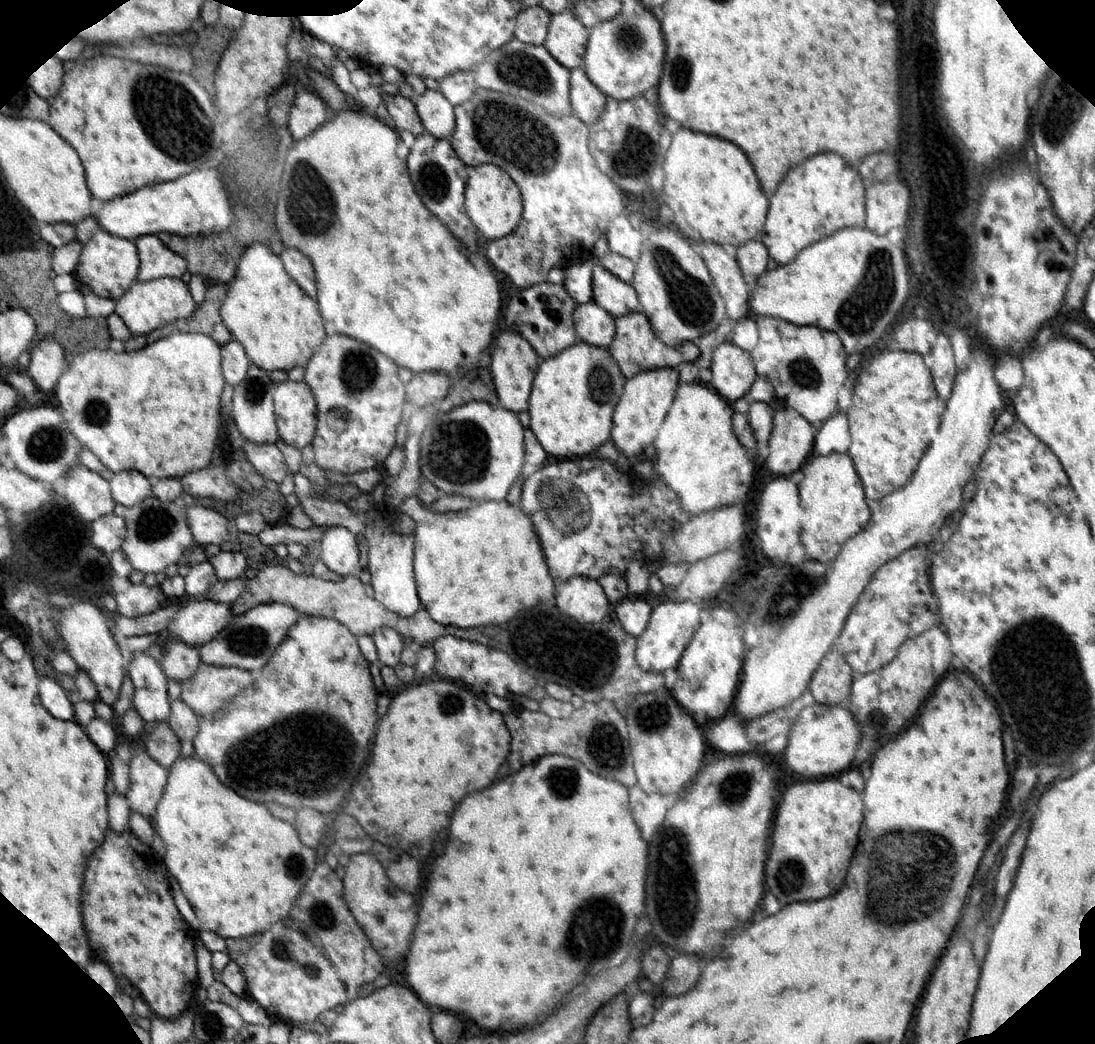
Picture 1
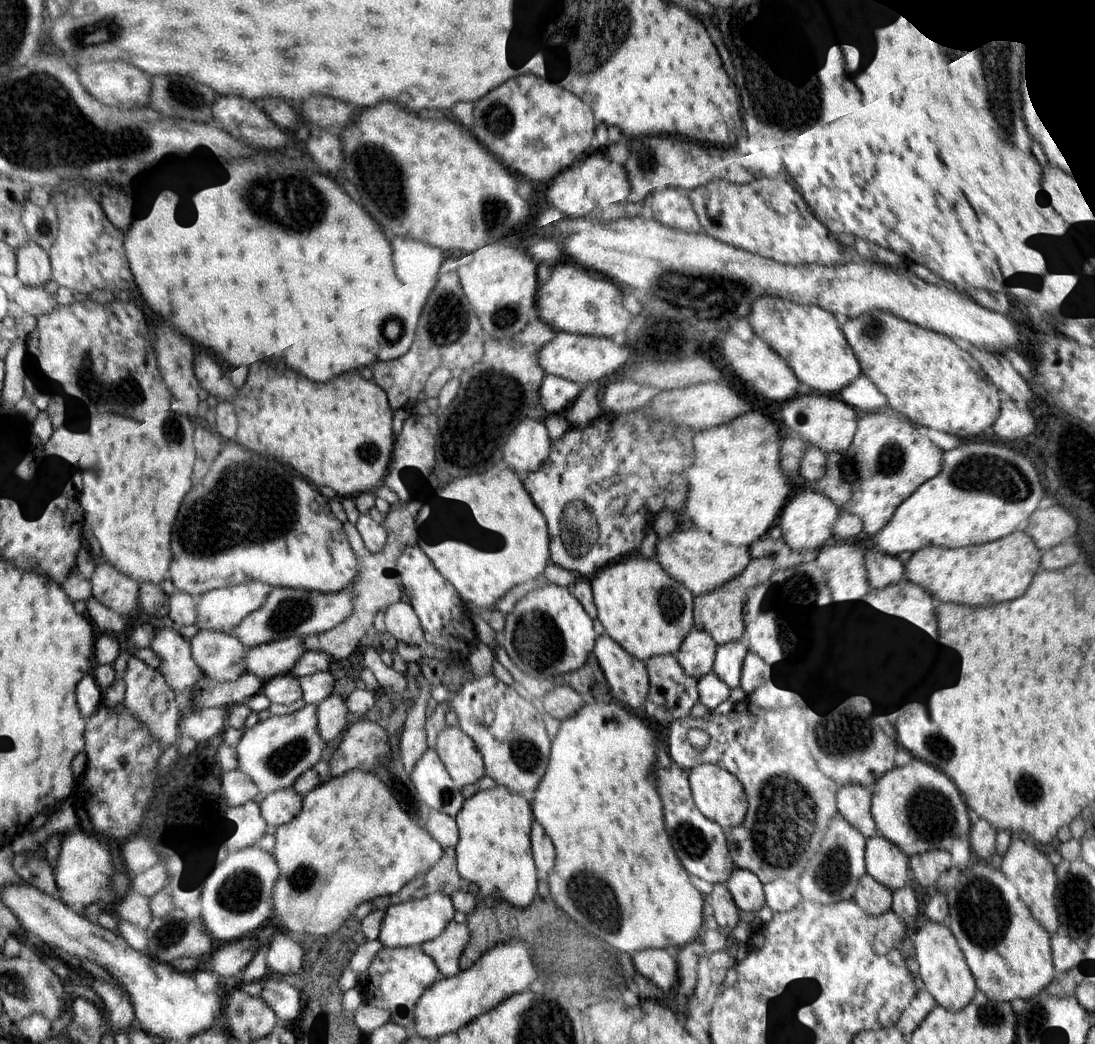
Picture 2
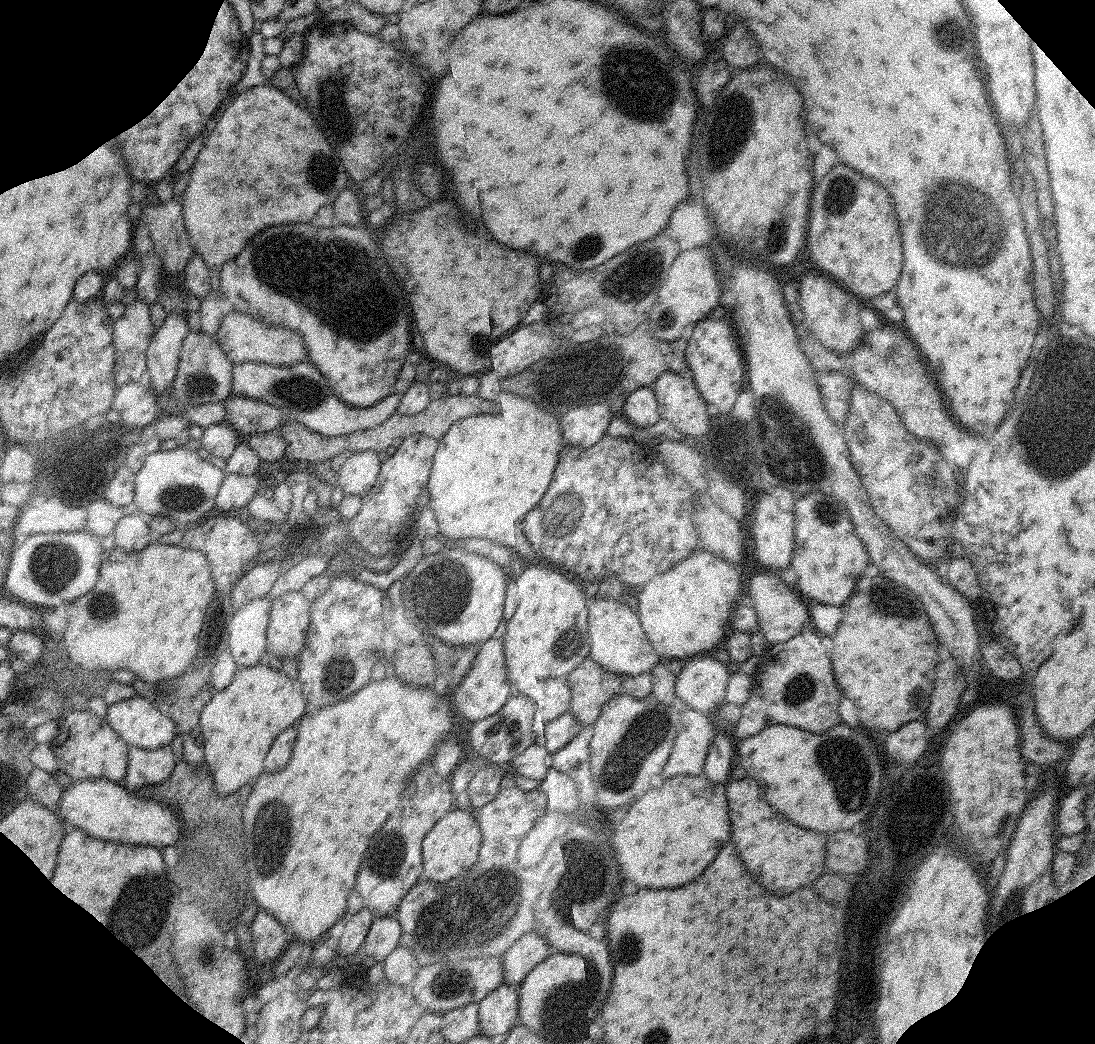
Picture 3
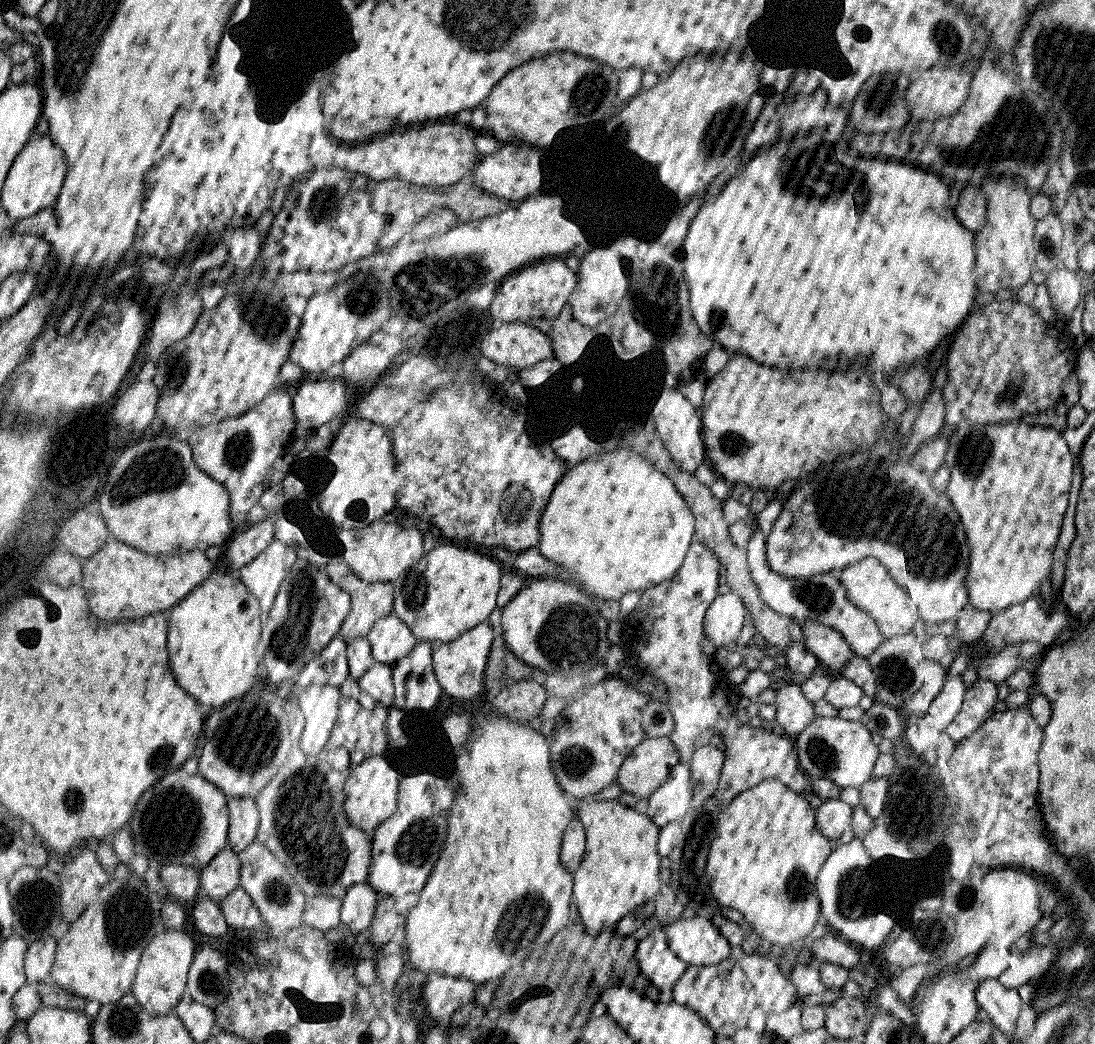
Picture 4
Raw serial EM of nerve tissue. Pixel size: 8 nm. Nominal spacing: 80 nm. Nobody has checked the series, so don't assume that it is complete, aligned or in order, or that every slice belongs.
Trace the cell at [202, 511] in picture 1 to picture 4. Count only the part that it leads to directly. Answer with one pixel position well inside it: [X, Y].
[793, 713]

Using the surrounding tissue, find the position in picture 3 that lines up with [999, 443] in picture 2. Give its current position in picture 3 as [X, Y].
[878, 747]

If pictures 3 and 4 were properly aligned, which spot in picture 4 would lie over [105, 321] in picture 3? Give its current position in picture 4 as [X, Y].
[1005, 721]

